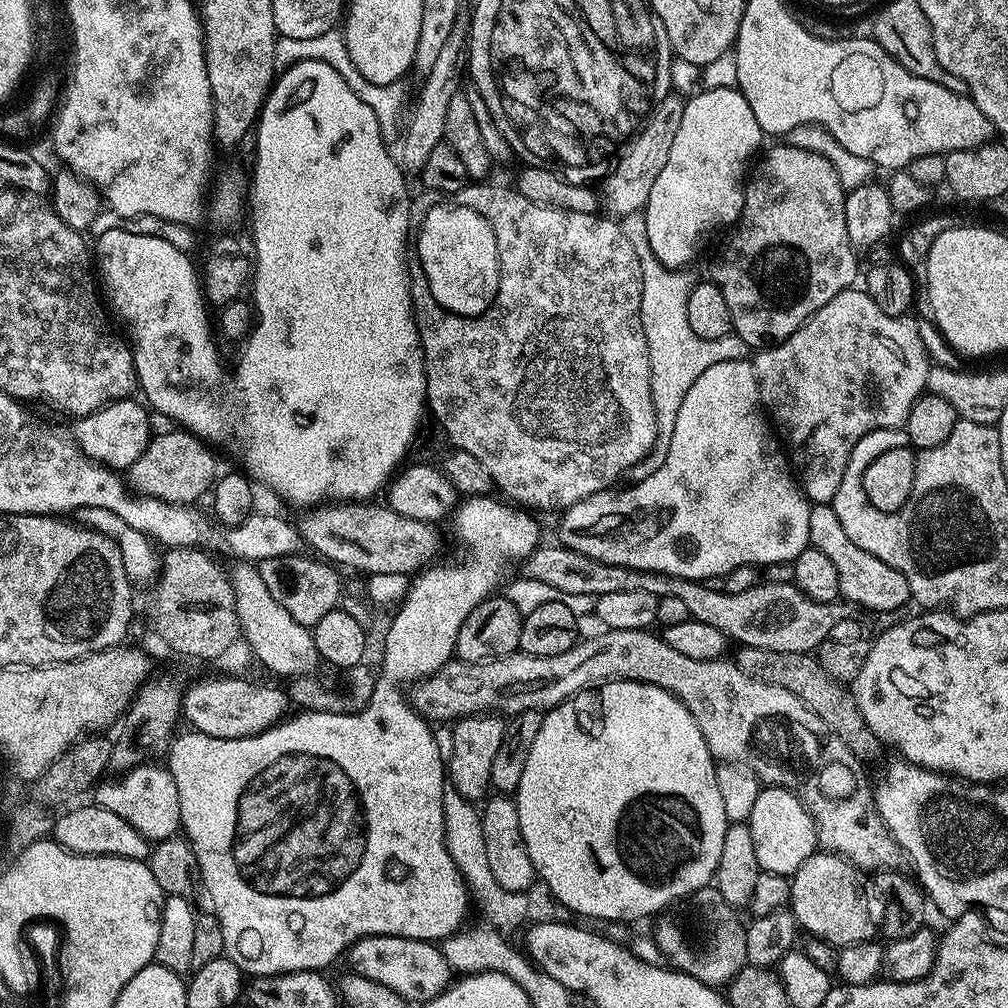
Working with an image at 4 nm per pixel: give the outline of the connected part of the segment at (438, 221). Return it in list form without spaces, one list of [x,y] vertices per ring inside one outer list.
[[[439,204],[428,208],[421,220],[416,250],[425,274],[424,282],[430,286],[431,294],[448,312],[458,313],[459,316],[480,316],[492,304],[500,285],[496,232],[474,209],[457,204]]]

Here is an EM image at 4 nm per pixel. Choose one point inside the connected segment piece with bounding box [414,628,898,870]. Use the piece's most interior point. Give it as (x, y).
(786, 745)

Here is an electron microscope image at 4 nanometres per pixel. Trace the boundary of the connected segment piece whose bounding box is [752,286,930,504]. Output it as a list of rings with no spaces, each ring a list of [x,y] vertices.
[[[853,286],[834,294],[834,298],[830,298],[830,302],[826,302],[826,306],[822,306],[822,310],[815,312],[802,327],[794,330],[794,334],[790,334],[790,338],[786,338],[781,344],[769,346],[755,353],[752,368],[756,372],[756,385],[760,391],[763,411],[770,417],[783,447],[790,453],[790,463],[795,475],[803,487],[804,495],[812,504],[832,503],[834,494],[838,494],[838,486],[842,486],[842,474],[846,474],[848,459],[854,446],[858,446],[860,437],[877,432],[879,428],[903,429],[906,418],[910,414],[910,406],[914,406],[916,399],[924,395],[928,386],[930,359],[928,360],[928,348],[924,345],[923,338],[920,337],[920,328],[910,317],[911,315],[908,314],[902,316],[886,314],[876,305],[874,298],[868,296],[863,287]]]

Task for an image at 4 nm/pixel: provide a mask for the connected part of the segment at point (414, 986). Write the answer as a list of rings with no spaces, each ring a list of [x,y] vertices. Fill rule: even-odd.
[[[363,936],[346,950],[346,960],[353,973],[370,978],[394,990],[406,1002],[432,1000],[448,987],[454,973],[439,947],[430,940],[415,940],[401,936]]]

